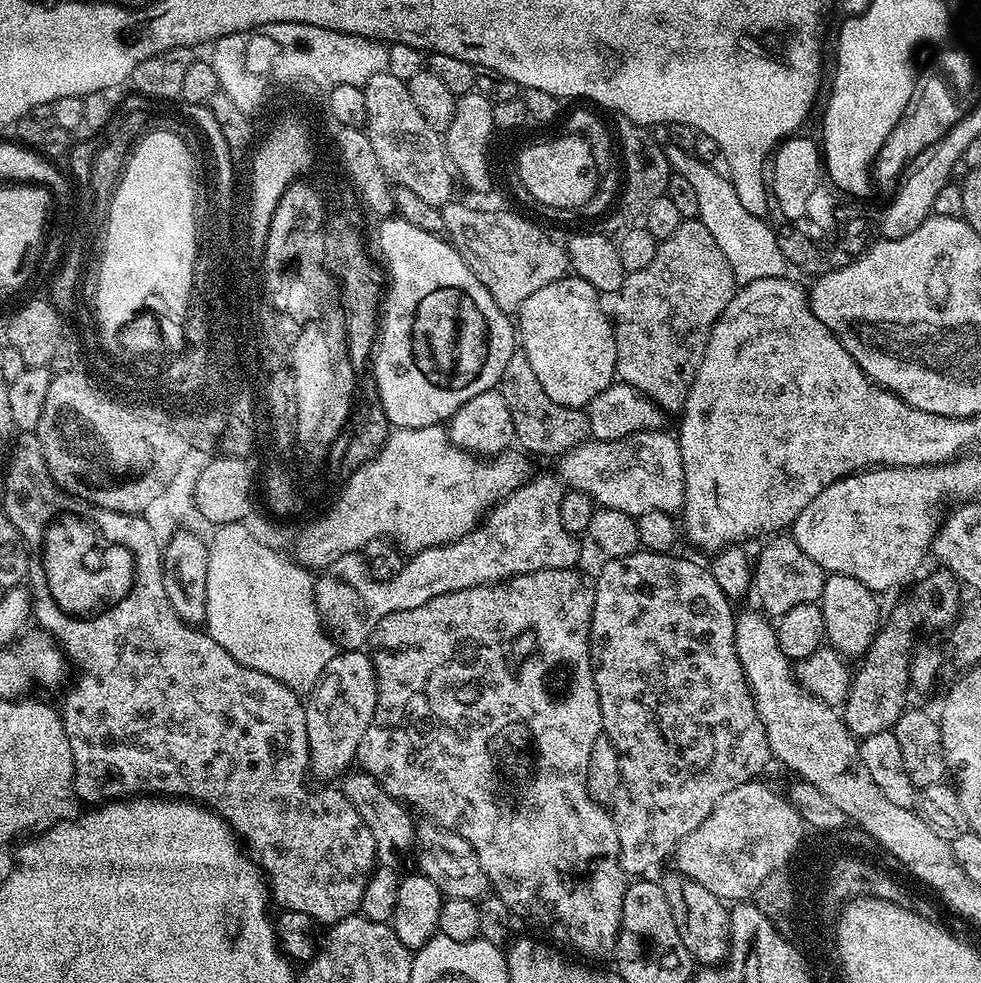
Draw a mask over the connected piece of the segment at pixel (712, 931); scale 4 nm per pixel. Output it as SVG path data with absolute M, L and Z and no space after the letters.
M669 870L661 882L659 891L664 894L665 902L670 904L670 914L674 926L678 926L678 935L682 938L686 950L690 950L693 961L700 966L716 966L728 959L728 943L732 937L732 927L728 917L730 908L706 886L694 882L681 872Z

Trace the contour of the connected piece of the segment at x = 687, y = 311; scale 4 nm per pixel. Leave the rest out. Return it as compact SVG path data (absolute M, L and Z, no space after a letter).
M698 218L681 219L678 230L674 230L670 238L660 241L658 254L654 254L654 262L650 262L646 270L627 273L624 284L615 297L617 377L623 383L637 388L643 396L649 396L665 414L683 413L690 386L698 374L698 366L702 366L710 334L726 306L730 306L737 287L734 270L730 262L726 262L726 254L718 250L714 234L710 234L710 230L706 230L706 226Z

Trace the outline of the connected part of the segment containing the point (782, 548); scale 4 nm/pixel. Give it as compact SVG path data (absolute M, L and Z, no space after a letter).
M776 534L772 540L760 552L760 557L755 557L754 571L752 574L751 587L760 599L759 607L769 617L779 618L786 614L786 610L803 604L815 604L824 593L826 573L814 558L809 558L806 550L798 546L798 542L788 534Z

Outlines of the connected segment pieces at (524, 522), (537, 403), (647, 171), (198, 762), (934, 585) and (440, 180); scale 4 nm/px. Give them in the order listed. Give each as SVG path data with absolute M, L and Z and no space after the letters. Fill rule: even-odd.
M559 475L540 476L529 479L518 490L500 501L479 524L473 532L468 532L449 544L437 548L427 548L415 553L405 563L392 580L378 580L368 569L368 562L360 552L351 552L338 558L327 569L319 573L316 580L316 609L324 622L325 629L333 641L344 650L360 650L364 643L373 639L378 622L390 613L398 610L414 610L414 606L422 606L430 602L430 598L438 598L447 592L457 592L467 588L476 588L479 584L495 584L509 580L511 576L521 576L527 572L542 570L575 569L580 560L580 544L575 535L562 526L562 518L558 514L558 506L562 502L566 485Z
M523 350L513 352L510 362L506 362L506 370L502 370L498 390L502 398L506 398L506 406L510 406L510 418L516 431L515 443L521 444L519 447L525 453L534 452L538 456L559 458L592 435L587 411L554 402L554 398L550 398L550 394L542 390L542 382L538 382L538 377L530 367L530 358L526 358Z
M617 115L615 119L614 132L618 137L618 152L622 157L622 191L619 193L614 211L605 215L602 220L603 231L608 234L619 233L633 222L639 221L643 217L646 206L650 206L654 198L667 193L668 180L674 175L674 169L668 162L665 145L663 143L660 145L648 133L651 131L645 125L635 124L630 118L621 115ZM622 155L624 155L624 160Z
M20 432L11 445L8 458L8 473L4 476L2 512L10 518L10 522L14 522L14 526L20 531L20 537L24 540L24 547L28 550L26 584L32 594L32 615L35 623L40 623L37 625L49 636L53 636L56 643L64 649L75 671L76 668L80 671L80 677L77 680L75 677L70 687L63 693L64 708L62 707L66 738L70 742L70 754L74 758L72 785L76 788L77 797L83 803L85 800L88 803L85 805L88 806L99 806L113 800L131 798L137 794L199 802L217 812L243 841L247 851L260 865L260 870L266 877L271 899L275 903L277 900L281 904L279 906L281 909L306 914L324 926L337 924L339 920L345 920L346 917L353 915L359 909L362 890L368 877L378 864L374 842L368 837L368 828L362 822L358 810L350 806L350 802L339 787L316 786L320 788L308 792L307 780L310 780L310 769L305 701L282 682L270 678L270 674L262 674L258 670L250 670L239 664L230 654L226 654L226 650L222 650L222 646L218 646L218 642L214 642L214 638L208 635L207 631L176 617L170 606L170 598L166 598L166 587L163 586L162 544L143 515L99 508L97 504L89 504L79 496L72 496L59 488L48 472L46 458L42 458L42 450L35 432Z
M939 570L928 576L916 588L916 593L905 604L900 604L892 612L892 621L885 623L876 633L872 645L862 657L864 665L852 678L852 686L842 705L844 725L853 736L863 738L875 732L895 729L898 718L906 710L904 704L910 693L909 668L914 651L912 639L916 631L925 624L928 628L944 628L955 621L962 608L961 589L951 572Z
M383 72L382 74L374 74L374 78L370 78L363 84L364 97L366 98L366 114L368 115L366 121L366 131L370 138L370 147L374 149L374 155L378 157L378 166L382 166L382 170L388 176L389 181L393 185L406 187L411 193L418 194L422 198L422 202L429 203L430 206L441 209L445 204L453 199L452 196L452 180L454 181L454 172L450 167L450 161L446 151L446 140L441 133L434 130L434 126L430 126L430 122L426 122L426 118L422 118L422 113L418 111L418 106L414 106L413 100L410 98L410 90L408 89L406 81L402 78L394 78L394 74Z

